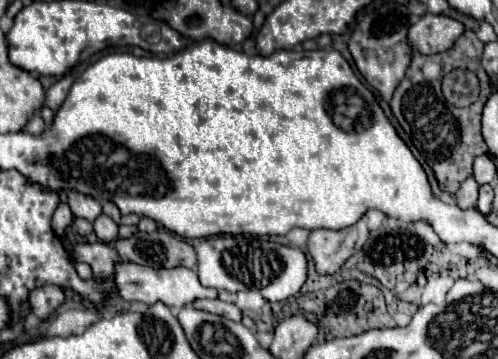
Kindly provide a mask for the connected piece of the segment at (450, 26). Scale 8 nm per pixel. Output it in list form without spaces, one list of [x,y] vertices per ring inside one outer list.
[[[425,14],[415,26],[409,28],[407,42],[415,52],[423,52],[425,56],[429,54],[439,54],[447,52],[455,40],[463,34],[463,24],[447,18],[447,16],[437,16],[437,14]]]

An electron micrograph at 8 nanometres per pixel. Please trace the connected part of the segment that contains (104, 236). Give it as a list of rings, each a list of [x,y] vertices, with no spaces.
[[[101,214],[95,222],[93,222],[93,228],[95,228],[95,234],[97,234],[97,238],[101,240],[101,242],[113,242],[113,240],[117,240],[117,224],[109,218],[109,216],[105,216],[105,214]]]

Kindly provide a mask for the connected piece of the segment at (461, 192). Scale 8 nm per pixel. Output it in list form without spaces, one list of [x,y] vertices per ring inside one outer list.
[[[469,176],[467,180],[463,180],[463,184],[459,186],[459,190],[455,192],[457,206],[463,208],[463,210],[475,208],[475,204],[477,204],[477,190],[479,190],[479,184],[475,182],[473,176]]]

